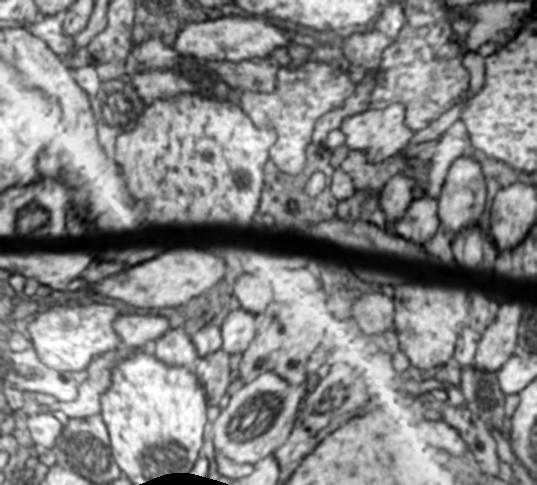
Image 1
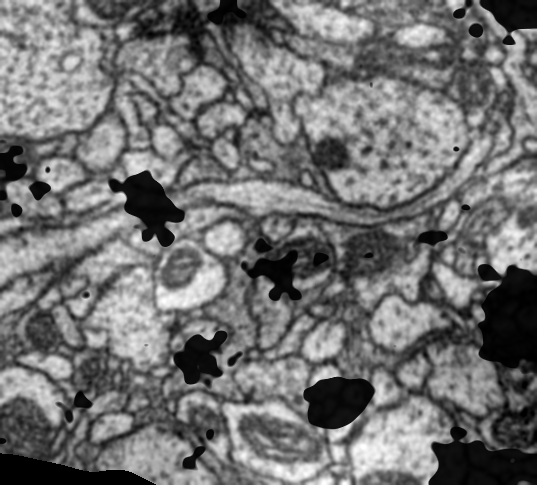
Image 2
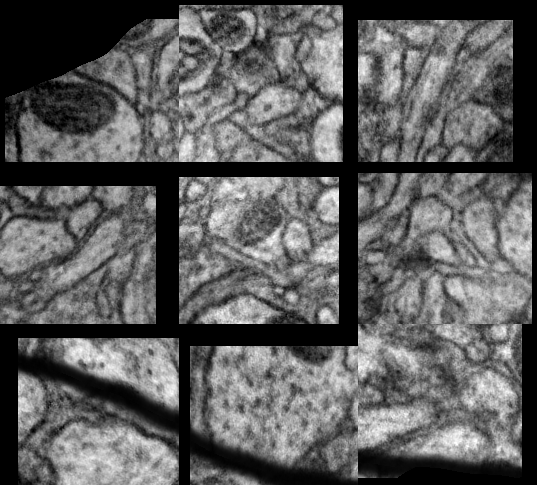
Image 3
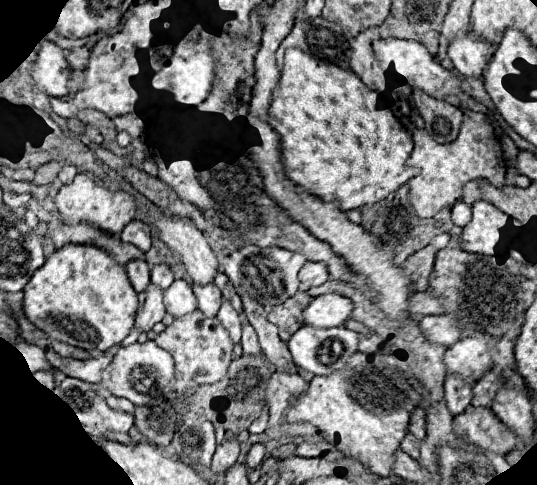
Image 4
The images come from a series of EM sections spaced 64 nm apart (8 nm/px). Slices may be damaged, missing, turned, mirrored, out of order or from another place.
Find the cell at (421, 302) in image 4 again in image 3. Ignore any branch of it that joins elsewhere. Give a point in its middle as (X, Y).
(439, 246)

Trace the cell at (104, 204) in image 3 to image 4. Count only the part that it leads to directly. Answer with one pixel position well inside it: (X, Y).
(138, 276)

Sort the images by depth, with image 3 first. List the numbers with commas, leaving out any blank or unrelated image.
3, 2, 1, 4

